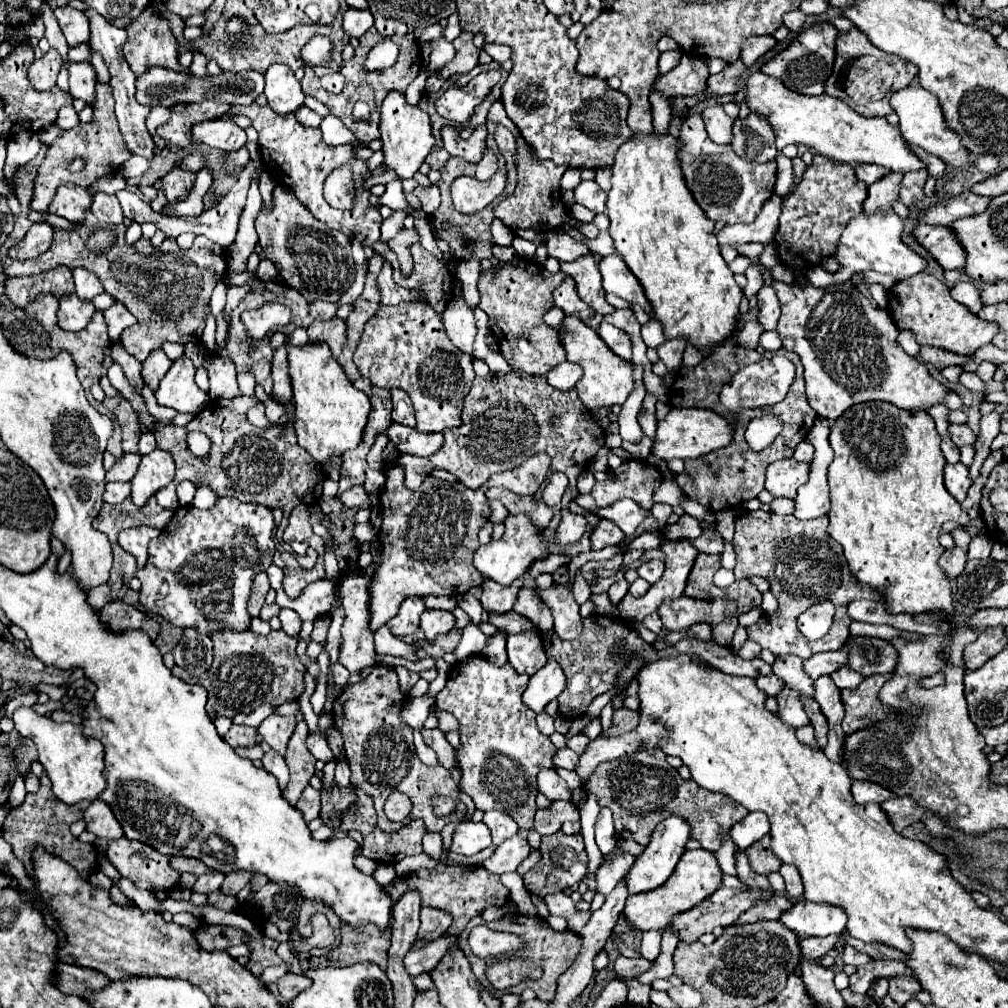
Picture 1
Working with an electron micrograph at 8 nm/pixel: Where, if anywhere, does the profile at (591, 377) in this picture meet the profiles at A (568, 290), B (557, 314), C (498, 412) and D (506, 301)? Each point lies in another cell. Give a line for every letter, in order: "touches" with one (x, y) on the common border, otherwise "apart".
A: touches (582, 321)
B: touches (563, 325)
C: touches (581, 400)
D: touches (563, 346)

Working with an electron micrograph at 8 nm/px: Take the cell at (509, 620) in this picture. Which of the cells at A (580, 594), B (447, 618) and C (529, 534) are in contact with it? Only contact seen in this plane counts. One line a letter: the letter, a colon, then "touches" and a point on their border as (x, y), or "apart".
A: apart
B: apart
C: apart

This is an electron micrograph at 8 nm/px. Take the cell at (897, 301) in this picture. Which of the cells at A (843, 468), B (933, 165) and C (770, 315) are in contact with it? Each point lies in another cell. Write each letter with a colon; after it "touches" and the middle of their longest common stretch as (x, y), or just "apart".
A: apart
B: apart
C: apart

